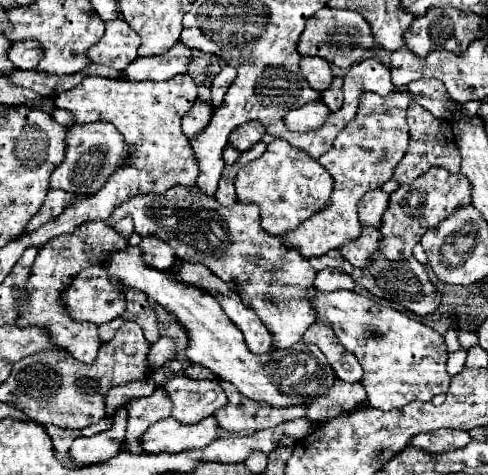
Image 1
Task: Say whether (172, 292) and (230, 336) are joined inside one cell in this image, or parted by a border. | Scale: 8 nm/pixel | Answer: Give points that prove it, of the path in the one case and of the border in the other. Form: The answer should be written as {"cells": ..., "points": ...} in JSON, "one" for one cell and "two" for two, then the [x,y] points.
{"cells":"one","points":[[199,314]]}

